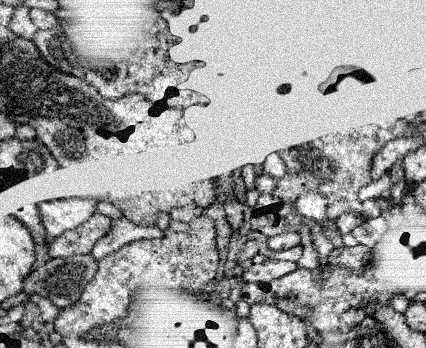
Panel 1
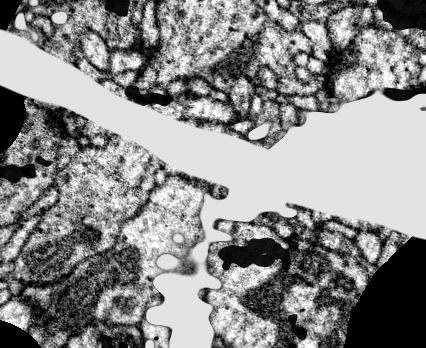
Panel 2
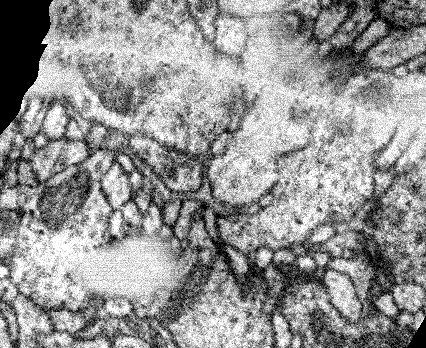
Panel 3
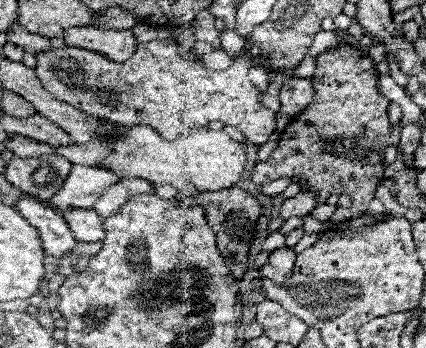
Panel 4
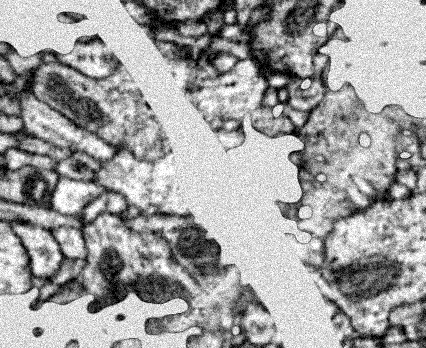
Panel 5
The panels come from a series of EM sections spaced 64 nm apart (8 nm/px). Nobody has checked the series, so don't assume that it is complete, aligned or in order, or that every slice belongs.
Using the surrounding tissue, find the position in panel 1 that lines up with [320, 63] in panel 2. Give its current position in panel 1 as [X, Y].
[354, 240]

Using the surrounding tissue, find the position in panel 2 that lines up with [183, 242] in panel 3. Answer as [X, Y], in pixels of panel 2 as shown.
[255, 89]

